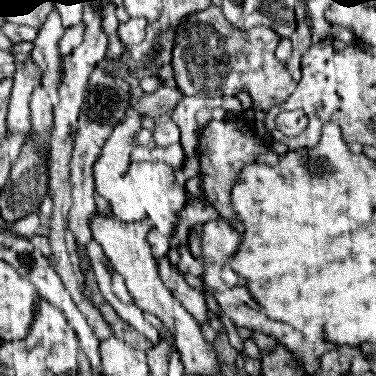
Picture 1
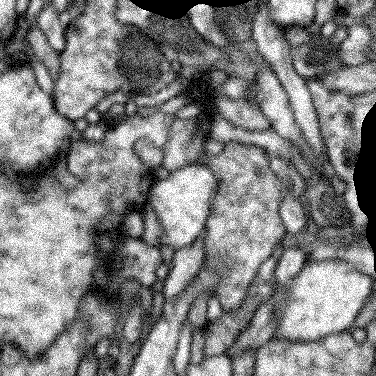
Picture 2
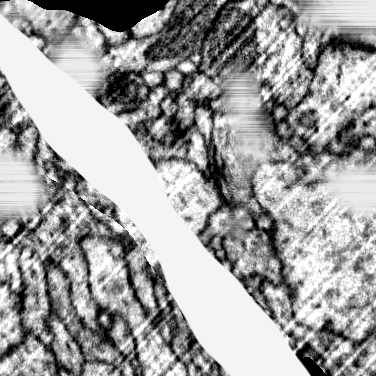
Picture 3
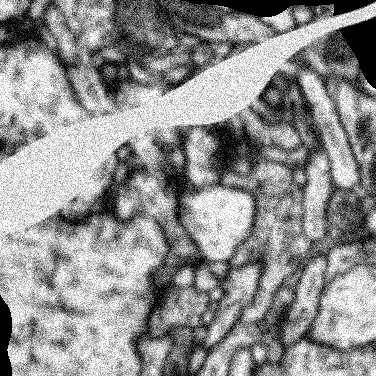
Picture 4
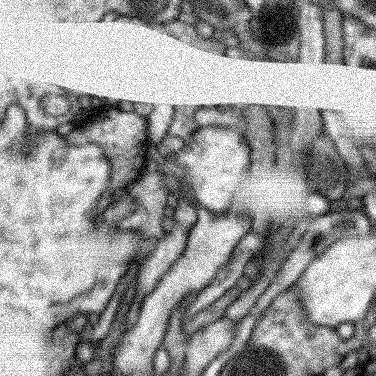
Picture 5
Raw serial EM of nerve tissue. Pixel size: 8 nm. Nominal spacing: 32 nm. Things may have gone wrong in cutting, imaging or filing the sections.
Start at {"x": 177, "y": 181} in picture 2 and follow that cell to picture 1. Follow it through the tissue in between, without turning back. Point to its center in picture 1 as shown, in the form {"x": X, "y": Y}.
{"x": 147, "y": 195}

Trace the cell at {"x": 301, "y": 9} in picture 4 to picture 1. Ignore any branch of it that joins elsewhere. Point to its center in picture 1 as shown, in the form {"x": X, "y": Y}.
{"x": 72, "y": 37}

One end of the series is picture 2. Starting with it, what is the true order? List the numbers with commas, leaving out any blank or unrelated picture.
2, 4, 3, 5, 1

